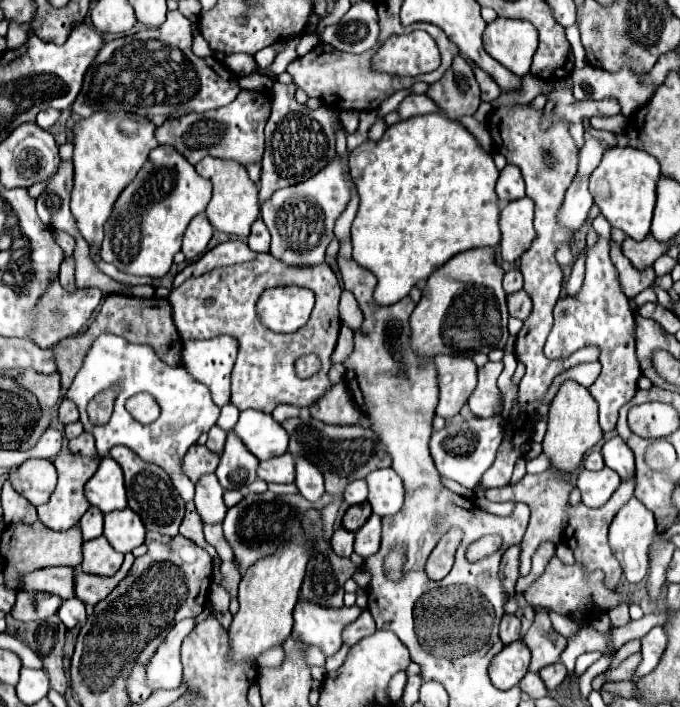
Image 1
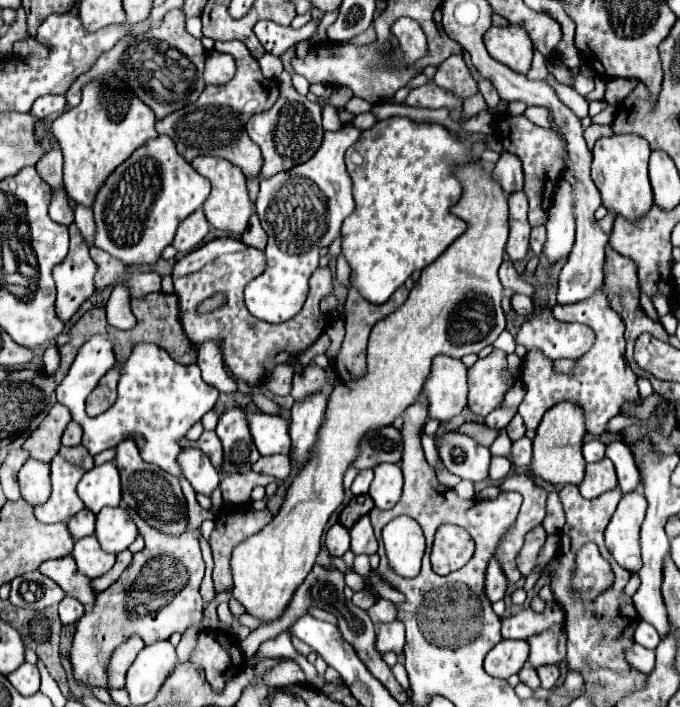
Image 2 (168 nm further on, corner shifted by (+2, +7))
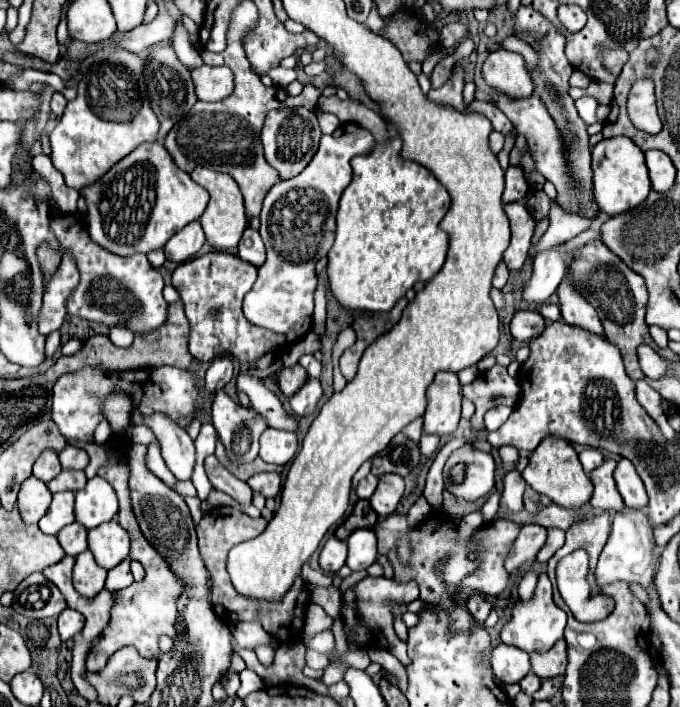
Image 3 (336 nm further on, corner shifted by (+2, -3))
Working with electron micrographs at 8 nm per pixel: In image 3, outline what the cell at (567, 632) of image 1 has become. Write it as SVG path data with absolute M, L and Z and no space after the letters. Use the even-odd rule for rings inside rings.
M531 571L531 573L527 573L527 575L521 579L521 583L519 583L519 599L521 599L521 601L533 599L535 587L537 587L537 575Z

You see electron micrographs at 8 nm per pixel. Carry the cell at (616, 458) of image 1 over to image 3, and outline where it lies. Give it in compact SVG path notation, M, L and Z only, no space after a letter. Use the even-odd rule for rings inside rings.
M621 459L617 463L615 483L617 483L617 491L621 493L627 507L645 509L645 503L647 503L645 487L643 487L641 477L637 475L637 471L635 471L635 467L633 467L633 463L629 459Z

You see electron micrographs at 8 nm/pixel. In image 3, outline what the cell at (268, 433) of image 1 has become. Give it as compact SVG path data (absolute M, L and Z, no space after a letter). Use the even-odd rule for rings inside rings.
M267 427L261 435L261 451L259 457L265 463L273 463L273 465L285 465L293 459L295 451L297 451L297 435L291 431L283 431L283 429L273 429Z

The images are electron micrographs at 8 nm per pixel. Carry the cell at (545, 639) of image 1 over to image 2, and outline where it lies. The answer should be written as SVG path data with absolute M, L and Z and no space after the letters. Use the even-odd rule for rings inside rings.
M553 625L545 633L533 635L527 639L531 645L529 663L537 669L541 665L559 665L565 659L565 641L567 633L563 625Z

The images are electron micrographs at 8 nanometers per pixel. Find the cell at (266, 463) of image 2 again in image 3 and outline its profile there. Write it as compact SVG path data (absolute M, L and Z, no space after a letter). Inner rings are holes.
M273 471L273 473L255 473L253 477L249 477L247 483L253 491L263 493L265 497L275 497L281 491L281 475L277 471Z

